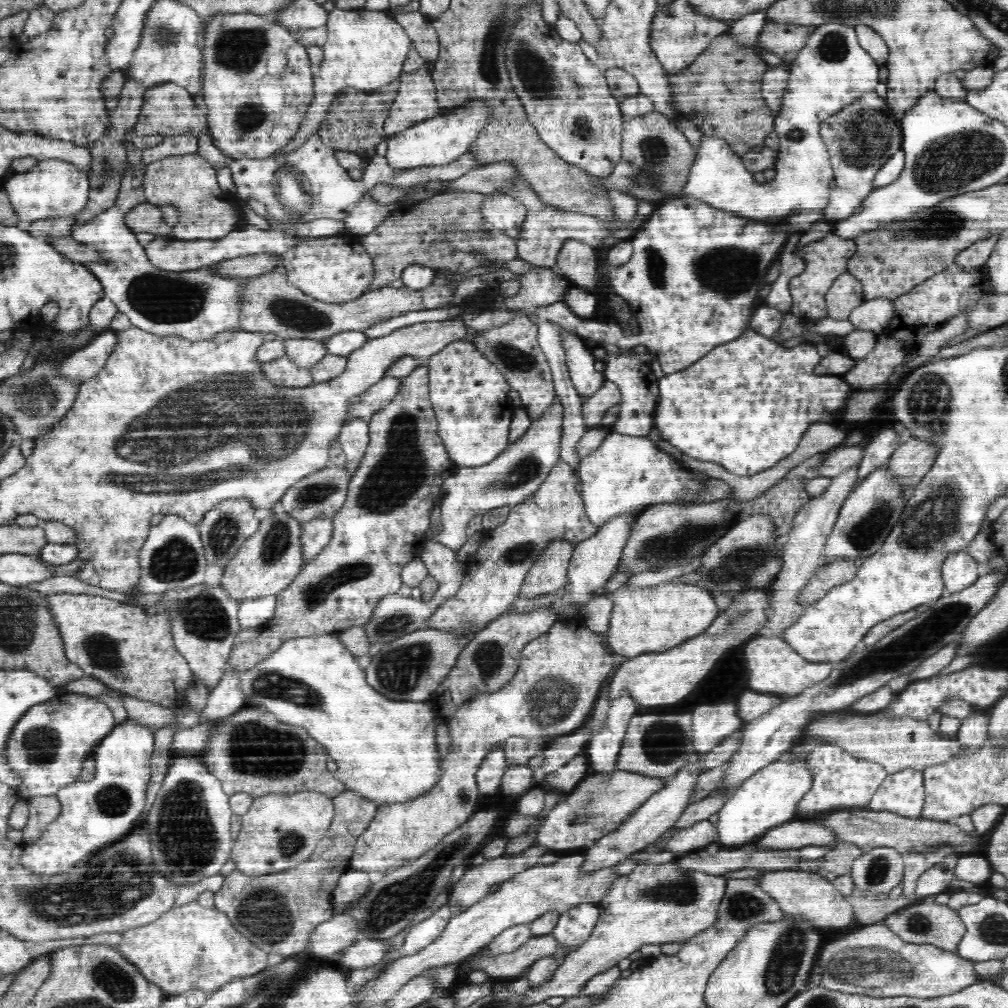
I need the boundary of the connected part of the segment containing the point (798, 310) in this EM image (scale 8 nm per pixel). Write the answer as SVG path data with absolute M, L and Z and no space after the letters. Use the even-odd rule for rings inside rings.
M834 232L826 234L821 240L810 242L802 248L800 256L806 262L806 270L796 278L790 280L790 292L794 298L789 312L803 318L818 318L818 320L828 317L827 301L825 294L830 290L832 284L835 284L836 278L847 272L849 257L856 254L856 244L850 240L844 240Z

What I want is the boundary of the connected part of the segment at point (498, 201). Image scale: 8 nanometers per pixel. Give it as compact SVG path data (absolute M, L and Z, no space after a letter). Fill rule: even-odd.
M492 192L485 195L484 205L481 205L481 215L489 231L501 231L517 240L523 230L527 209L514 196Z

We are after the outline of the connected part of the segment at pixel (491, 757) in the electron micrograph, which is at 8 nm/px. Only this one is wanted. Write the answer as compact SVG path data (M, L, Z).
M500 745L492 750L478 767L475 776L479 793L486 796L501 793L502 778L508 766L506 755L504 755L504 746Z

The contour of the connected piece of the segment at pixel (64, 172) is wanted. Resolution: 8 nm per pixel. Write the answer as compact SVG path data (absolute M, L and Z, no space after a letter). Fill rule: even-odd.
M40 160L25 173L16 173L3 184L18 219L25 224L49 217L78 217L89 202L88 174L71 161Z

